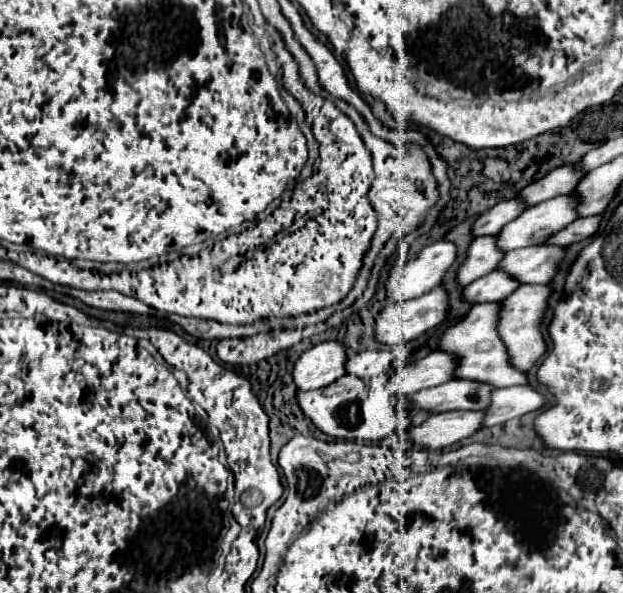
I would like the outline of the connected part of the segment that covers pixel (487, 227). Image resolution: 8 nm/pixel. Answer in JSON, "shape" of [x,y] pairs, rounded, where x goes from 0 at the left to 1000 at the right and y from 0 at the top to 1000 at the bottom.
{"shape":[[[822,334],[822,337],[809,337],[803,344],[796,344],[790,354],[783,354],[780,361],[774,361],[764,374],[761,374],[761,398],[777,398],[777,395],[796,395],[803,391],[815,374],[828,371],[828,364],[835,364],[835,358],[841,358],[848,351],[848,344],[841,344],[838,334]]]}

